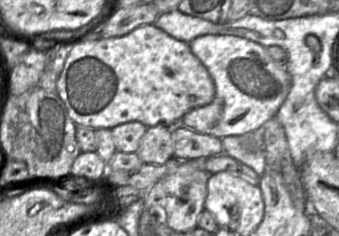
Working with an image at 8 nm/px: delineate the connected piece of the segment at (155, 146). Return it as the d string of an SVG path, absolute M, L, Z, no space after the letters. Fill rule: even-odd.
M162 125L146 129L135 152L144 164L162 165L174 157L171 129Z

